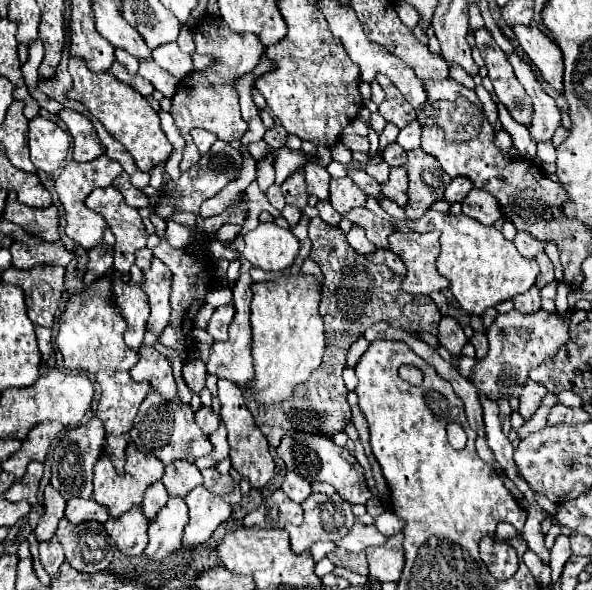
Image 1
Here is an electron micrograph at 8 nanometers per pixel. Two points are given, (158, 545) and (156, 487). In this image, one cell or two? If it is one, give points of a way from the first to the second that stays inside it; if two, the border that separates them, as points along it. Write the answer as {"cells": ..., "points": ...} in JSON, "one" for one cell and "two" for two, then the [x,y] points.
{"cells":"two","points":[[149,520],[155,518],[155,514],[161,508],[163,508],[163,506],[165,506],[170,496]]}

